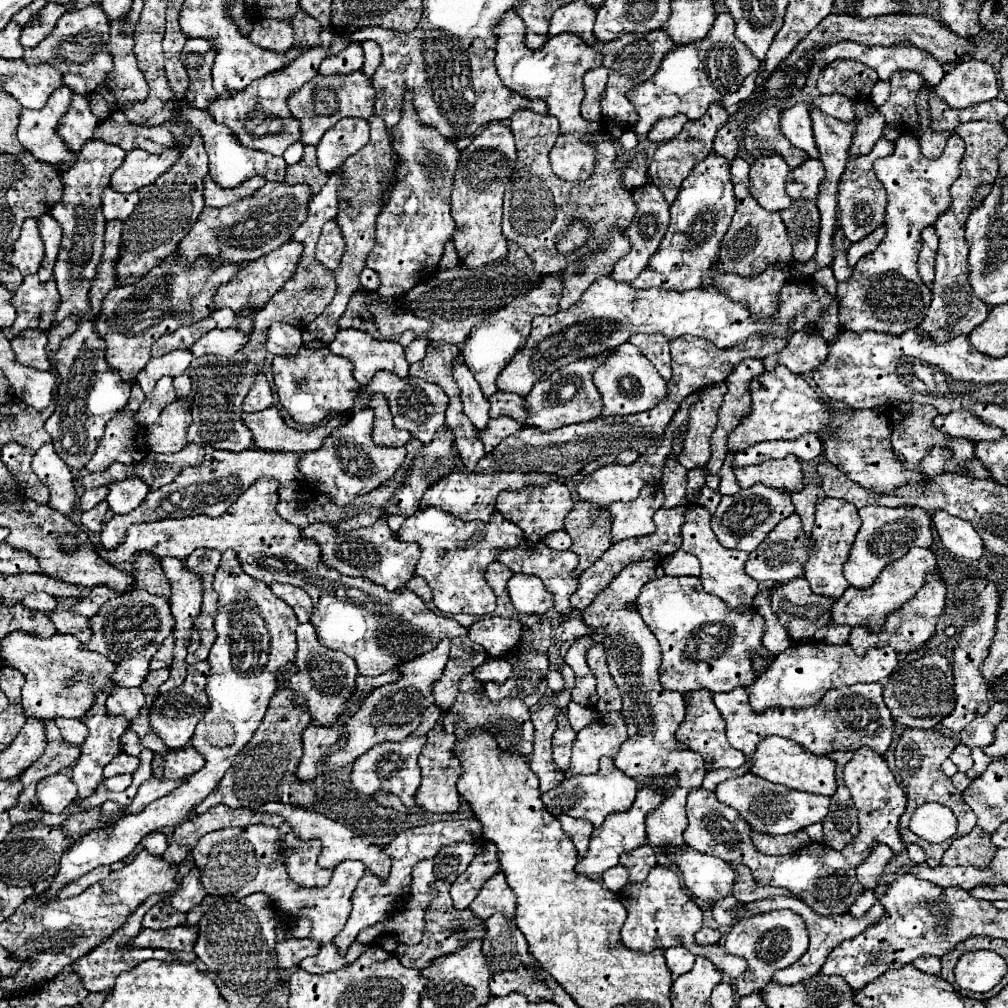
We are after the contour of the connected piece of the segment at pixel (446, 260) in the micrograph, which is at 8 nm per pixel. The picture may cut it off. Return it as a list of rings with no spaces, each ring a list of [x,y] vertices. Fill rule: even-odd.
[[[450,240],[450,242],[446,244],[446,248],[444,248],[444,256],[442,256],[440,268],[454,268],[458,262],[460,262],[460,260],[458,260],[458,252],[456,252],[456,248],[454,248],[454,242]]]

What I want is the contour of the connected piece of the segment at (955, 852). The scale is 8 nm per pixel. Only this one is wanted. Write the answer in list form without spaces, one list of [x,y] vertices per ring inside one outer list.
[[[974,828],[964,838],[956,838],[950,848],[944,852],[942,864],[944,866],[976,866],[976,868],[988,868],[996,854],[996,846],[990,840],[990,834],[982,828]]]

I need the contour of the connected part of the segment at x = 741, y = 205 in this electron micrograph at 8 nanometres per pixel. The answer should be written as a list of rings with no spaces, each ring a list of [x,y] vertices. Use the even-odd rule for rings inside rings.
[[[742,158],[732,160],[730,168],[730,180],[734,184],[734,198],[736,198],[736,212],[732,218],[732,224],[728,232],[724,234],[720,242],[720,254],[714,264],[716,272],[726,272],[726,274],[738,274],[744,278],[762,274],[768,266],[772,264],[790,264],[792,262],[792,244],[786,236],[786,228],[780,220],[780,212],[768,212],[756,204],[756,200],[750,194],[750,184],[748,184],[748,172],[750,166]]]

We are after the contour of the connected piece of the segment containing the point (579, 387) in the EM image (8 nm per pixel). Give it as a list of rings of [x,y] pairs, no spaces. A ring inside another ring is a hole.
[[[606,352],[604,356],[588,358],[588,360],[576,360],[560,368],[560,372],[554,372],[548,380],[536,382],[530,394],[526,396],[526,408],[528,408],[526,426],[540,428],[542,432],[552,432],[562,426],[568,426],[574,422],[586,422],[600,416],[602,400],[600,400],[600,394],[596,392],[596,386],[592,384],[592,372],[596,370],[596,364],[608,354],[610,352]]]

